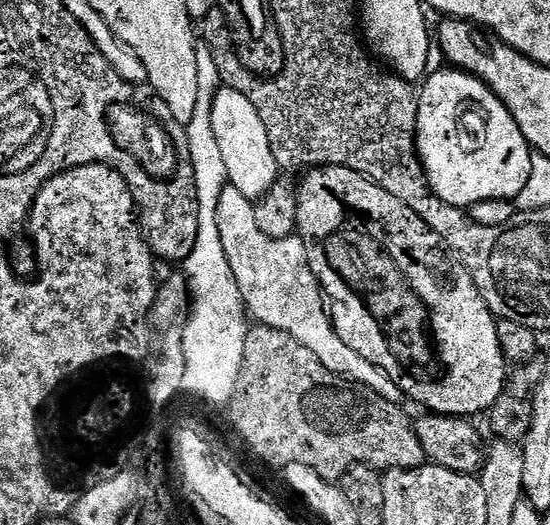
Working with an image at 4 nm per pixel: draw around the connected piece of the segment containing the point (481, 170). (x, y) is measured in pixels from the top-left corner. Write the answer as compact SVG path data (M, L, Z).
M445 66L442 72L431 76L420 85L417 97L417 155L425 168L430 190L443 202L466 210L488 200L516 201L519 190L523 190L527 178L531 178L533 152L507 106L503 106L500 98L470 72Z

